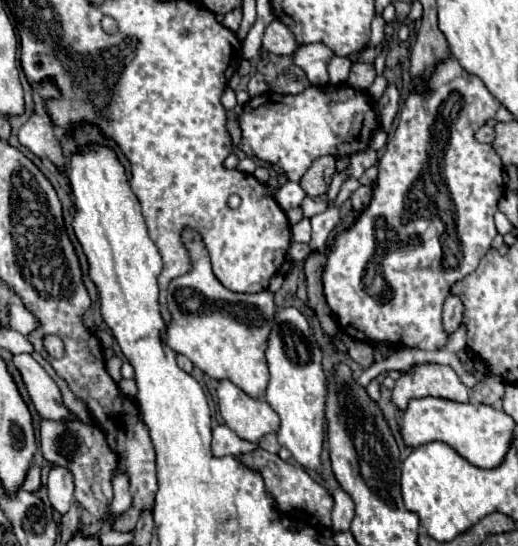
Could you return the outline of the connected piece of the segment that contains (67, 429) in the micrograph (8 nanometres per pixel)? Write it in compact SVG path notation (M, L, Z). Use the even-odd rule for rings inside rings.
M41 420L39 434L39 444L45 460L49 460L55 466L63 466L73 474L77 502L95 518L107 516L111 524L115 520L115 516L109 516L109 504L113 500L111 474L117 458L105 444L103 432L97 426L79 420Z

